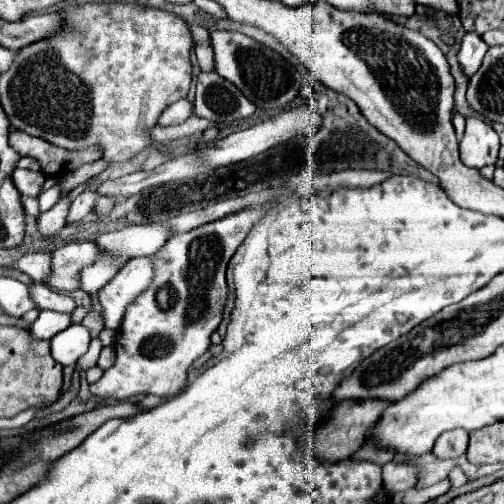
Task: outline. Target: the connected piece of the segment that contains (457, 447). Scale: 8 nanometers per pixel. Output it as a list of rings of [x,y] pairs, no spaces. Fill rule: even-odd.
[[[453,429],[453,431],[445,431],[433,447],[433,453],[441,459],[445,457],[459,457],[467,451],[467,443],[469,443],[469,433],[461,431],[461,429]]]

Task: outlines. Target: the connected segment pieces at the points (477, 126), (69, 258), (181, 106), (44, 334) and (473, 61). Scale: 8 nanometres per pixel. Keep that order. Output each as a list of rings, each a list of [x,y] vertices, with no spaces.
[[[465,117],[467,129],[461,139],[461,161],[467,167],[493,165],[497,161],[499,137],[489,123],[479,117]]]
[[[67,243],[51,253],[51,273],[45,277],[45,285],[57,291],[75,291],[77,275],[85,263],[97,259],[97,247],[87,243]]]
[[[183,98],[181,101],[177,101],[177,103],[169,105],[169,107],[163,111],[163,115],[161,115],[159,123],[161,123],[161,125],[179,125],[179,123],[187,121],[187,119],[189,119],[192,115],[192,101],[188,98]]]
[[[41,311],[37,321],[31,325],[29,333],[35,341],[43,341],[43,339],[51,339],[53,335],[57,335],[59,331],[63,331],[69,325],[71,325],[69,315],[59,315],[55,311]]]
[[[465,33],[463,41],[461,41],[461,49],[459,49],[459,63],[465,69],[465,73],[471,77],[473,71],[477,71],[481,67],[481,61],[487,53],[487,43],[481,39],[481,35],[477,33]]]

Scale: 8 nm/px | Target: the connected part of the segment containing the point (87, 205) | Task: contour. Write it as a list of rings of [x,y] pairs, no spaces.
[[[83,191],[73,203],[71,203],[71,211],[67,215],[67,223],[75,223],[85,219],[89,213],[95,211],[95,201],[97,201],[99,193],[97,191]]]

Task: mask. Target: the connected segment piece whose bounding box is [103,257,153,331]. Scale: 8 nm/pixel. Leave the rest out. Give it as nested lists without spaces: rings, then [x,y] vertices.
[[[149,257],[129,261],[115,277],[113,283],[103,287],[103,305],[105,305],[105,327],[117,331],[121,325],[125,307],[133,301],[141,289],[153,279],[153,265]]]

